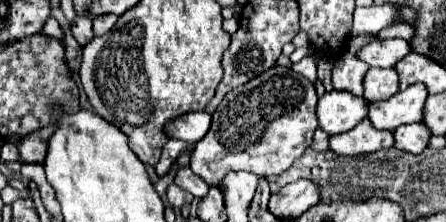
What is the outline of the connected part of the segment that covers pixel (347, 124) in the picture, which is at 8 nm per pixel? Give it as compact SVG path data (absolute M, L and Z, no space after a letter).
M329 91L319 97L317 103L319 127L327 135L345 133L365 119L365 105L367 101L363 97L353 97L351 93L341 91Z

